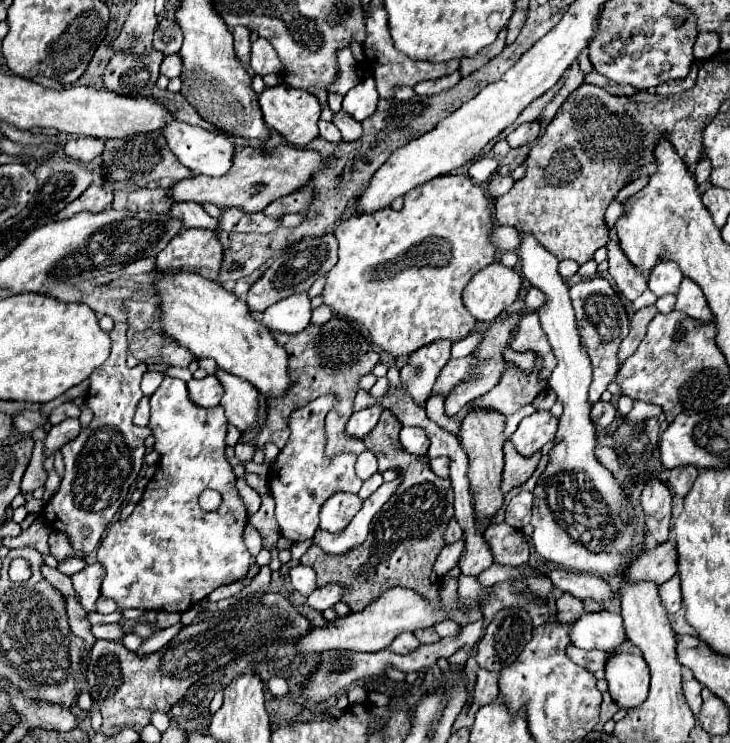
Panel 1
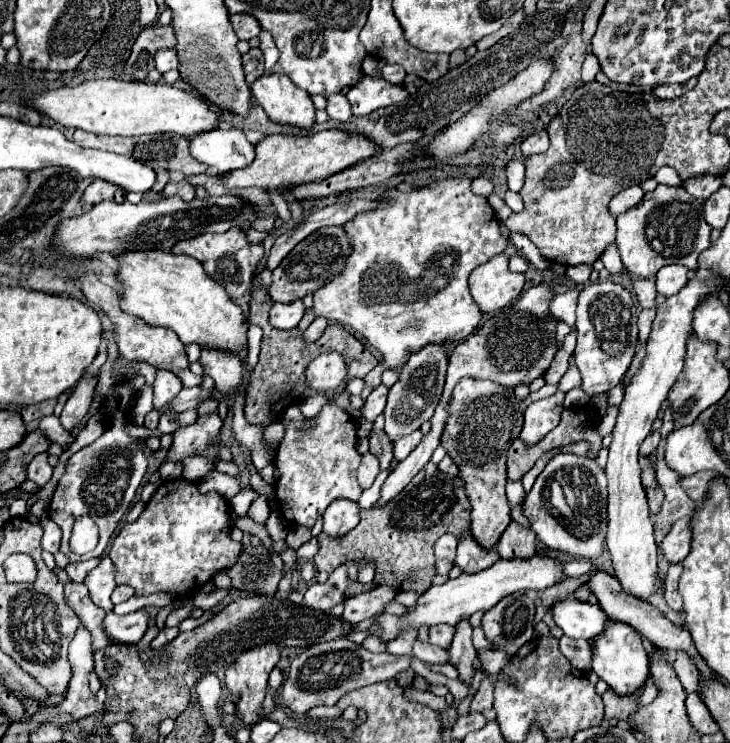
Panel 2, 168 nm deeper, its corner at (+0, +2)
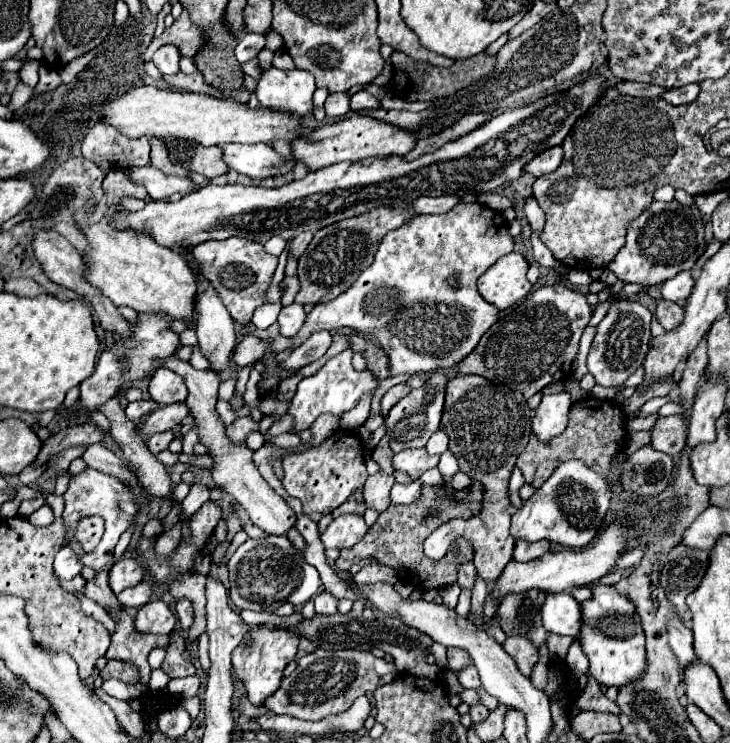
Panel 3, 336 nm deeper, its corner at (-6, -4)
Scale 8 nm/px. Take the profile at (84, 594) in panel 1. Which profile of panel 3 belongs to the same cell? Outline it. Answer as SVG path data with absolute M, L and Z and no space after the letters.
M122 558L118 560L108 576L108 584L114 594L120 594L122 590L136 586L144 578L144 566L138 560L132 558Z

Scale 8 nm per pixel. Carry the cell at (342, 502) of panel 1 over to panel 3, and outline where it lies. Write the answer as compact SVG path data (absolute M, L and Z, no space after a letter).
M342 514L330 522L326 532L320 536L326 548L350 548L358 544L364 534L368 532L368 526L360 514Z

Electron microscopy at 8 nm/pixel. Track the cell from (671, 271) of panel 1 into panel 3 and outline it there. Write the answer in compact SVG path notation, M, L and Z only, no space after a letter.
M678 272L674 278L670 278L668 282L662 284L662 296L666 300L672 300L672 302L678 302L678 300L686 300L690 290L694 286L694 278L690 272Z

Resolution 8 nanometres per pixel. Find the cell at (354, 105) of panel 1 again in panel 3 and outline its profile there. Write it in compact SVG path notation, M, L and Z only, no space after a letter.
M360 90L360 92L356 92L356 94L350 98L350 108L352 108L354 112L374 110L374 108L380 108L380 102L378 102L378 98L372 96L370 92Z

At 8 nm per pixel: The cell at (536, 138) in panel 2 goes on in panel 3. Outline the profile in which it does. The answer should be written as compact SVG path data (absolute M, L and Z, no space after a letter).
M554 146L550 150L544 150L542 154L538 154L536 158L532 158L524 170L530 172L532 176L540 176L540 174L546 174L546 172L552 172L560 166L562 162L562 148L560 146Z

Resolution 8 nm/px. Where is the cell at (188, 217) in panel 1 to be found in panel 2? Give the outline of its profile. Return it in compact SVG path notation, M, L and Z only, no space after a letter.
M180 180L180 182L168 182L164 192L164 196L180 196L182 200L192 200L194 198L194 186L188 182L188 180Z

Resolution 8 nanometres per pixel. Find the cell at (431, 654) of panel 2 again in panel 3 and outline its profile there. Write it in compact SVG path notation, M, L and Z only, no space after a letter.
M470 664L470 666L466 666L466 668L462 668L462 670L458 670L456 672L458 674L458 680L460 680L460 684L464 686L464 688L480 688L482 684L480 684L480 678L478 678L478 670Z

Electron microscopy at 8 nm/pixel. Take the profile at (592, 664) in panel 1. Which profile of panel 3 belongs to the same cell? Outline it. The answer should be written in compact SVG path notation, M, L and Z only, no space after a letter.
M578 640L572 642L570 650L568 650L568 656L566 656L566 664L572 672L578 672L578 674L588 674L588 658L586 654L582 652L582 646Z

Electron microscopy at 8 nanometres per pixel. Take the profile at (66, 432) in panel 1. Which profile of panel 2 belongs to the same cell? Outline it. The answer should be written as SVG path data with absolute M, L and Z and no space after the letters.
M82 376L80 382L76 384L72 396L68 398L68 402L60 414L60 422L66 430L74 430L82 422L82 418L88 414L96 384L98 384L96 376Z

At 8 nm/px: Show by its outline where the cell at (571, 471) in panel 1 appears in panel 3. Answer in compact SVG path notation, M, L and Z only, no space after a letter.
M566 460L534 492L534 496L514 512L510 532L514 538L524 538L528 542L548 540L572 550L586 548L594 540L598 528L604 522L604 514L610 508L612 492L608 488L610 486L602 474L596 474L584 462Z

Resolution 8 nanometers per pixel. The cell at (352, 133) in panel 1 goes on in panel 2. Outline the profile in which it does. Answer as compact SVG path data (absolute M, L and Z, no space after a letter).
M336 92L334 96L326 96L328 104L326 104L326 112L330 118L338 120L338 122L346 122L350 116L352 116L352 110L350 110L350 104L346 100L344 94Z

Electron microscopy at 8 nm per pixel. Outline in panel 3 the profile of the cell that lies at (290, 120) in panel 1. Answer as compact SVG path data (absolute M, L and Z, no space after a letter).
M268 68L262 72L256 88L256 96L262 108L290 112L292 116L304 118L314 112L312 94L314 78L306 70L276 70Z

